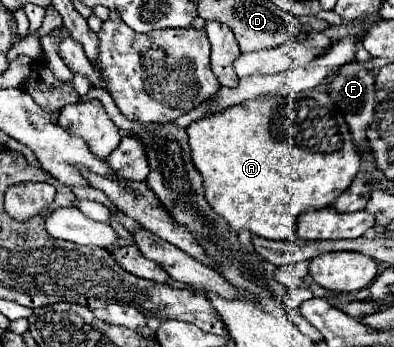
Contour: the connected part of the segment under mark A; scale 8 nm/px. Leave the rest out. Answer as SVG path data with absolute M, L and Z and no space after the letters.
M326 88L232 106L222 114L192 122L188 138L194 166L204 178L208 204L236 232L250 230L268 240L288 240L296 236L298 220L298 236L304 240L339 240L358 238L374 226L374 216L364 210L342 214L326 206L352 184L362 164L346 118Z

